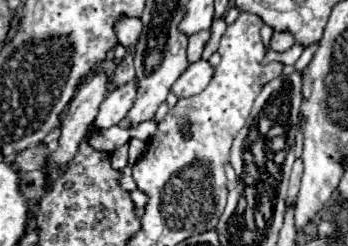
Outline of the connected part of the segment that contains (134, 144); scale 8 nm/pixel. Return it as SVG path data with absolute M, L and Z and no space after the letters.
M133 138L133 140L129 142L129 164L135 164L135 162L141 158L143 150L145 150L145 142Z

